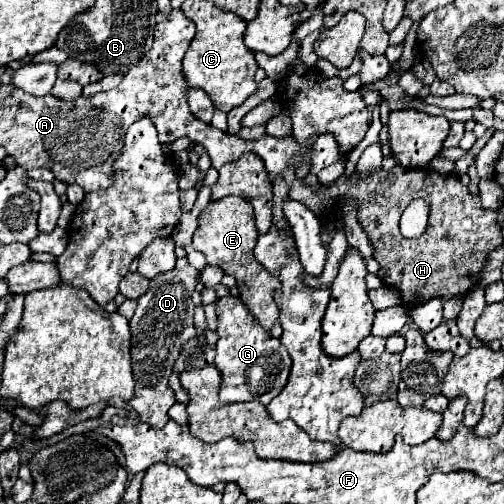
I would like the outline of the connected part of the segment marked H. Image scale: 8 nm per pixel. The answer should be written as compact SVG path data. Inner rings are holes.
M395 165L389 173L379 169L373 171L367 177L361 177L357 171L353 171L353 175L341 175L333 185L325 187L325 185L305 185L303 179L297 179L291 189L289 189L289 199L303 203L309 211L313 211L321 223L321 243L327 249L331 237L327 233L327 223L331 221L331 213L335 213L335 209L341 205L341 199L353 199L357 201L357 221L363 227L363 231L367 233L371 245L373 245L373 257L379 263L379 273L377 277L389 285L395 287L401 295L401 305L405 307L415 307L419 303L425 303L429 299L451 299L451 297L463 297L467 295L473 287L479 285L481 281L481 271L483 265L489 257L491 251L495 251L497 247L503 245L503 237L501 237L501 229L497 225L497 211L489 211L483 209L481 205L481 197L479 195L471 195L469 189L461 183L461 179L453 173L441 175L433 169L405 169L401 165ZM413 199L425 199L431 203L431 215L429 215L429 227L427 231L417 237L417 239L405 239L400 233L399 222L401 213L405 211L405 207L413 201Z

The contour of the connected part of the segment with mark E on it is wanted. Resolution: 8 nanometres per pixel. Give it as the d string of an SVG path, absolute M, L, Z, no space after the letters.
M225 197L219 201L209 201L209 205L201 211L199 225L193 233L193 247L205 255L207 265L221 267L225 273L229 273L237 279L241 299L247 303L253 317L265 329L271 329L279 317L279 307L277 307L273 295L275 295L275 291L281 289L281 281L255 261L253 247L257 243L257 237L259 237L259 233L255 227L251 203L241 197Z

